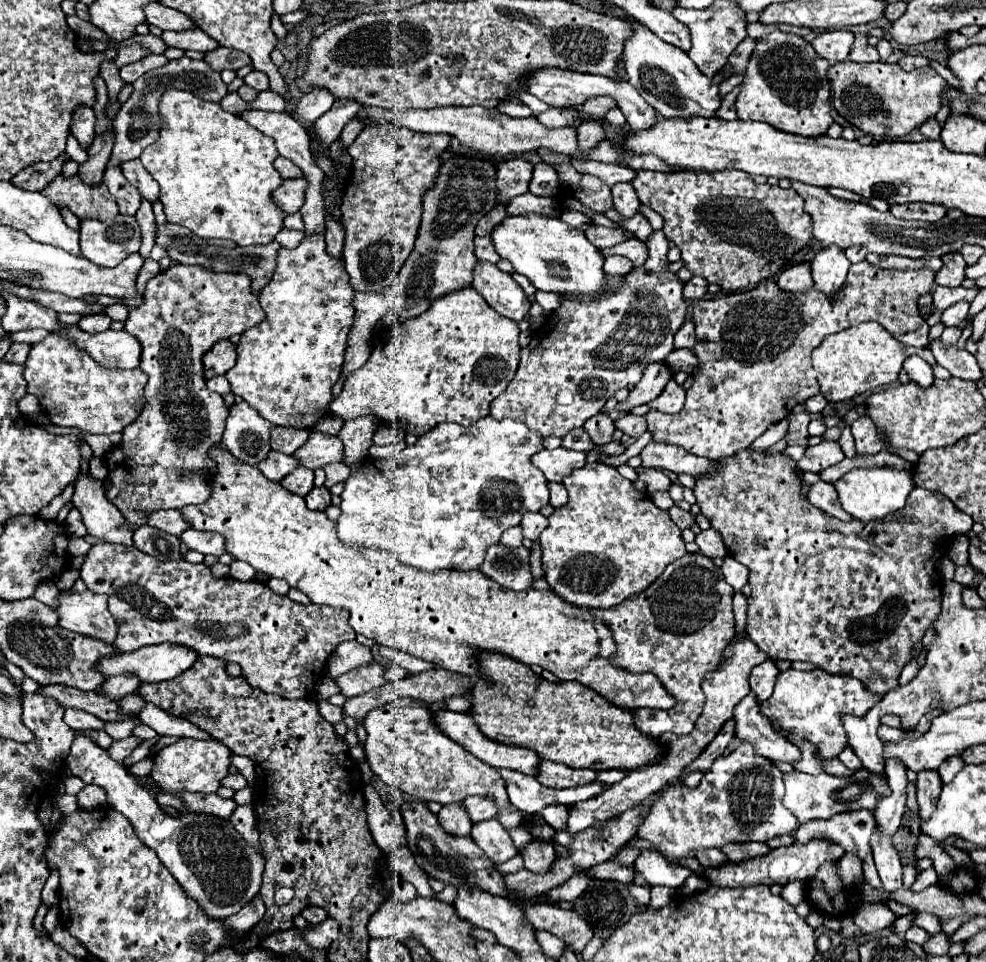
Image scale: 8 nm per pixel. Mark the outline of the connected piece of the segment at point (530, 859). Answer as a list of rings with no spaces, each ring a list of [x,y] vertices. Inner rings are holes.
[[[532,839],[528,845],[524,845],[520,855],[524,857],[524,867],[534,873],[546,873],[546,869],[550,869],[556,859],[554,845],[540,839]]]

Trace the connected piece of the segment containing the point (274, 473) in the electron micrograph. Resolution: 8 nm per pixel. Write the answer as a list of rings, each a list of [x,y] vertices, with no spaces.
[[[270,451],[268,457],[260,463],[260,471],[270,481],[280,481],[282,477],[286,477],[296,467],[298,467],[298,461],[292,455],[278,455],[278,451]]]

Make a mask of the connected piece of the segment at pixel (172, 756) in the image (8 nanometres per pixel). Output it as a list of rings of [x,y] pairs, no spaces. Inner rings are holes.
[[[178,739],[172,745],[166,745],[160,753],[152,757],[154,767],[150,777],[162,791],[166,793],[178,793],[178,791],[190,791],[190,793],[216,793],[220,787],[220,781],[228,775],[230,767],[230,755],[232,751],[214,739],[200,741],[200,739]]]

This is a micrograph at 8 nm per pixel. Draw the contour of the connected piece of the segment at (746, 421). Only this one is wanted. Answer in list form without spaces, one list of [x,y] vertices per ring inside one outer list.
[[[860,261],[850,265],[846,283],[834,297],[814,287],[792,293],[780,289],[776,281],[766,281],[750,291],[698,299],[692,309],[698,371],[692,375],[694,383],[686,391],[686,405],[678,415],[658,411],[646,415],[654,441],[678,445],[714,461],[752,445],[770,425],[820,393],[810,353],[824,337],[856,323],[878,321],[894,339],[928,347],[930,327],[918,315],[918,297],[932,285],[930,269],[888,271]]]

